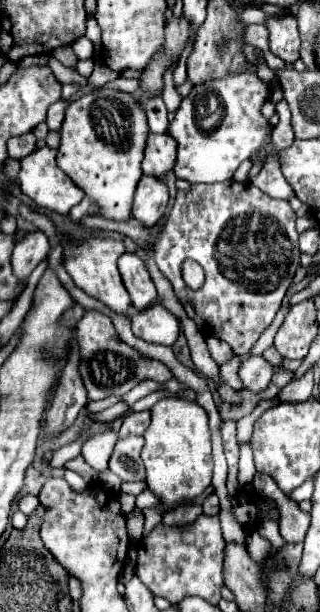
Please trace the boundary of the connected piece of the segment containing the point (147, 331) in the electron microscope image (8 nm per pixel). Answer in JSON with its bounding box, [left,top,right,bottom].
[132,304,180,346]

